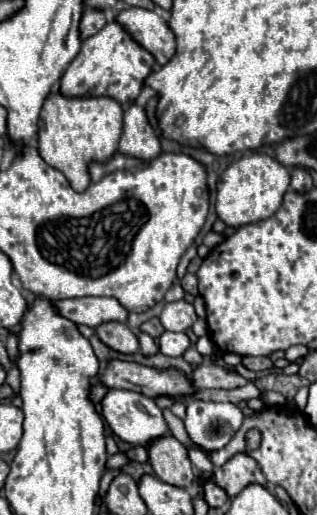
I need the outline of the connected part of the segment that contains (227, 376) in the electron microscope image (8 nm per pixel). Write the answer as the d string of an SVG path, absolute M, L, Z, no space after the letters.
M202 364L192 372L192 382L198 390L204 388L238 388L248 384L250 380L246 380L244 376L240 376L238 372L234 372L228 366L216 366L216 364Z

